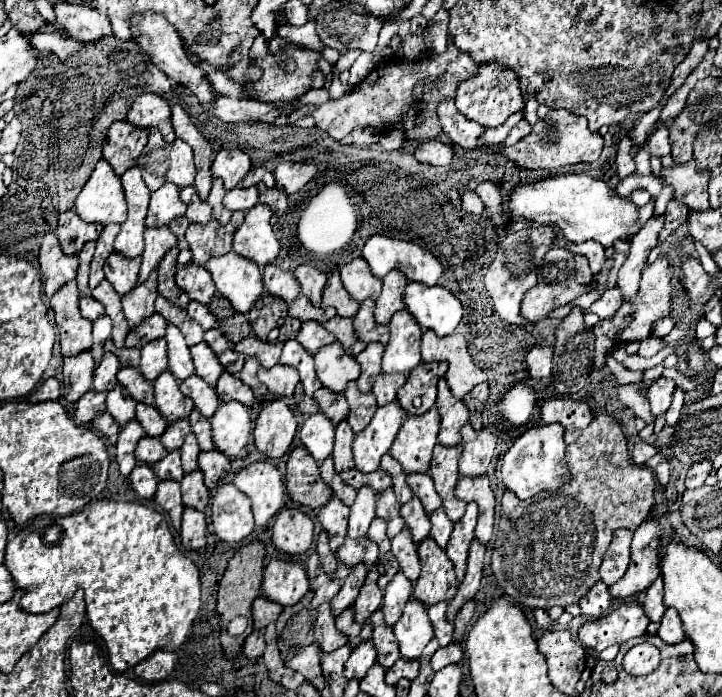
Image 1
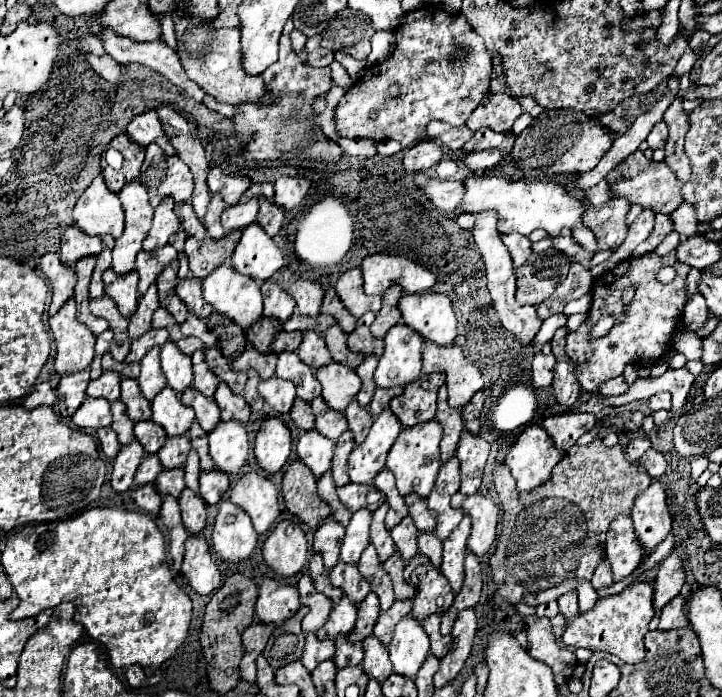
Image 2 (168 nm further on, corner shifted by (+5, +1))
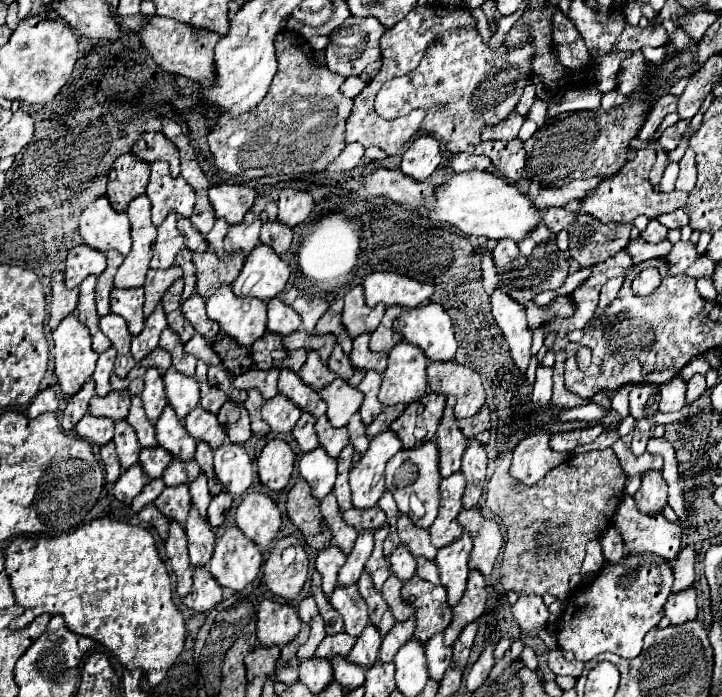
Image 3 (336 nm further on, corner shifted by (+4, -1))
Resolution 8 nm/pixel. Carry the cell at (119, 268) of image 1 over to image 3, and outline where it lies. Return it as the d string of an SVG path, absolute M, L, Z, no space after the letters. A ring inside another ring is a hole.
M114 288L110 294L110 304L112 312L122 316L128 322L128 330L132 336L142 332L144 328L144 288L130 288L130 290L120 290Z

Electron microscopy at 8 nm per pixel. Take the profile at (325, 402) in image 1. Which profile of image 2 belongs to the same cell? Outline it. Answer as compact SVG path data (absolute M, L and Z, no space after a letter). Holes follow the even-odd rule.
M321 396L311 402L311 408L315 414L315 430L321 432L323 436L337 440L347 430L347 420L343 412L329 410L329 406L325 406L325 400Z

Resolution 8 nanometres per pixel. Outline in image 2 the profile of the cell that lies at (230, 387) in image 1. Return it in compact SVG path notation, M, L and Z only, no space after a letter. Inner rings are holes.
M221 382L217 386L217 392L215 392L215 402L217 406L221 408L221 418L223 420L239 420L239 422L247 422L249 416L251 416L251 408L249 404L245 402L245 398L241 394L235 394L225 382Z

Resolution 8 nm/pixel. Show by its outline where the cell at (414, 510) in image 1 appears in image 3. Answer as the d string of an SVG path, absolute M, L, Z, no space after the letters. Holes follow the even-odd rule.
M398 546L396 552L390 556L390 572L392 572L392 576L396 576L402 582L410 580L416 574L416 558L410 556L410 552L406 552L406 548Z

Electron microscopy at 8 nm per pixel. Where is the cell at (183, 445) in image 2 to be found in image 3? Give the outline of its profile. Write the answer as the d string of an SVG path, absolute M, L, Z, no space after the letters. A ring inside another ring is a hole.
M172 460L172 464L166 468L162 480L166 486L178 486L178 484L190 484L198 478L200 466L196 460L182 462L182 460Z

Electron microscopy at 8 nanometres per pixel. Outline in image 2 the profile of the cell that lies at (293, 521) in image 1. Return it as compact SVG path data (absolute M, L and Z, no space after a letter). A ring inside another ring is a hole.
M281 520L263 544L263 558L277 574L297 574L307 560L307 538L301 526Z

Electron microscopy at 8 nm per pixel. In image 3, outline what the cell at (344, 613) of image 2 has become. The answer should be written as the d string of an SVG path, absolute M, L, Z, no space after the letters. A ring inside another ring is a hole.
M340 632L336 636L326 636L322 640L322 644L318 646L316 656L324 658L324 660L332 660L334 656L346 658L348 652L350 652L350 648L354 648L354 644L356 644L356 638L350 636L350 634L346 634L346 632Z

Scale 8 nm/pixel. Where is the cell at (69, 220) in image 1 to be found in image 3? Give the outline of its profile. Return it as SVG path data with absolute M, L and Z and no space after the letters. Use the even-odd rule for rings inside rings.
M86 244L76 246L68 252L66 260L66 286L72 290L82 284L82 280L90 274L100 276L106 270L106 254L90 250Z

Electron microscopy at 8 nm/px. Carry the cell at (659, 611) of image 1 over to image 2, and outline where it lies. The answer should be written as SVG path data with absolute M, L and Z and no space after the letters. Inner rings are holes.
M673 552L669 554L657 570L657 578L653 582L653 608L659 612L671 598L675 598L685 584L685 570L681 564L681 558Z

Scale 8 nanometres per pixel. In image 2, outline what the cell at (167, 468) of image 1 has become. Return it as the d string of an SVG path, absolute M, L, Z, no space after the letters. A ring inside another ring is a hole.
M173 468L173 470L161 470L161 474L157 476L155 488L159 494L171 494L175 498L179 498L181 490L185 488L183 482L183 468Z

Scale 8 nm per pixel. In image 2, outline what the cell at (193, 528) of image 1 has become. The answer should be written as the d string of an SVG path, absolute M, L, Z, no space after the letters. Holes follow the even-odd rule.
M203 536L187 538L181 572L197 594L211 594L221 586L221 572Z

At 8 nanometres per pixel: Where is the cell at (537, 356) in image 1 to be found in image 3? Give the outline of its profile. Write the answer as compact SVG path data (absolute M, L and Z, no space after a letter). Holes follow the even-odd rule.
M540 366L536 372L536 384L532 392L532 402L538 406L546 406L552 398L552 368Z

